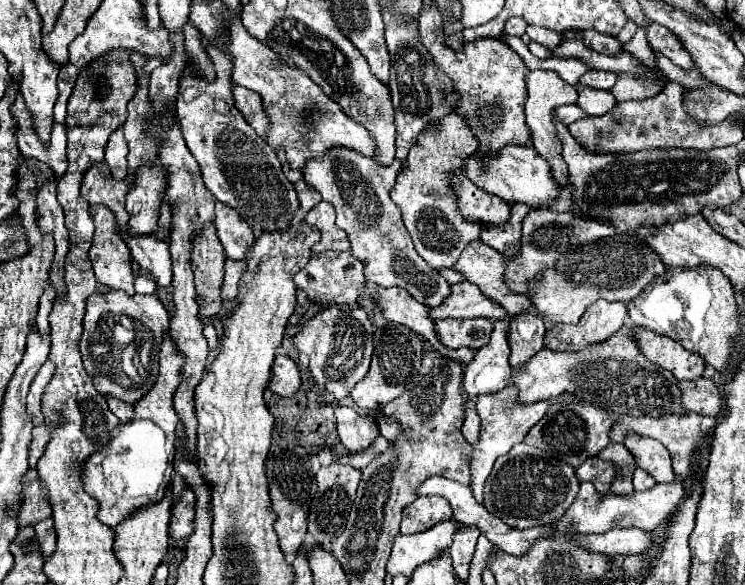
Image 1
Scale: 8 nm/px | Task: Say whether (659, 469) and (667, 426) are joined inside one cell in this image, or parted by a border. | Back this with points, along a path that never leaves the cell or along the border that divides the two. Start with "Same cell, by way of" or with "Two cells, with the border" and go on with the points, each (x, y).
Two cells, with the border (623, 443), (625, 436), (631, 432), (658, 440), (670, 452), (672, 467), (677, 476)

